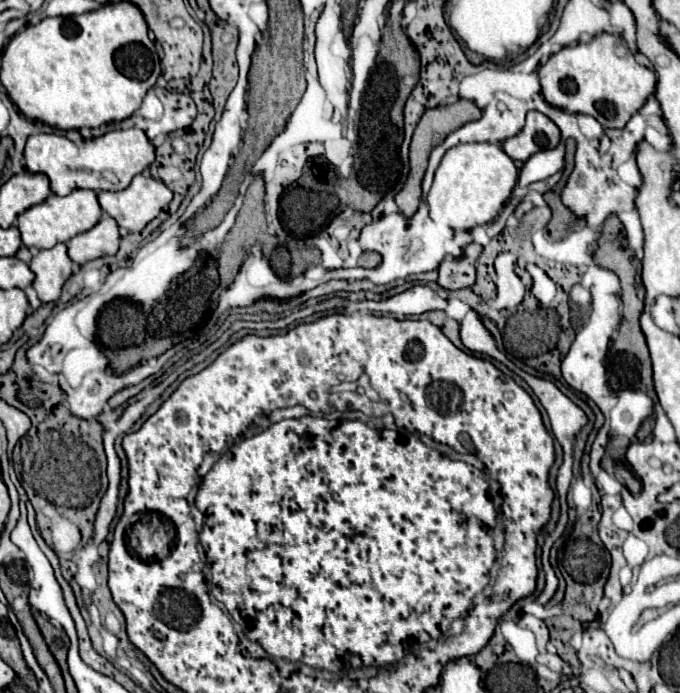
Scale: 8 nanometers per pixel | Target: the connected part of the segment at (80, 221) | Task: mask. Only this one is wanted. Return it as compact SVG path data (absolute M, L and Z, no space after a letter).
M74 190L68 196L52 194L44 202L28 208L26 212L22 212L18 216L16 226L22 232L22 242L28 248L42 250L42 248L52 248L58 242L68 242L76 234L82 234L82 232L94 228L98 224L100 216L102 216L102 208L96 200L96 192L94 190Z

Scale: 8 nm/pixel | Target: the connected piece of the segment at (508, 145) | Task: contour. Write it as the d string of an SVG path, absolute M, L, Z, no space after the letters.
M528 112L526 126L512 138L504 140L504 152L516 160L526 162L532 154L548 148L556 148L560 142L558 126L542 112Z

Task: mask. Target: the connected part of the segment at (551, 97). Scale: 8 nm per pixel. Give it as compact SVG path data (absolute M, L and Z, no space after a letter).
M598 34L588 44L562 48L562 52L550 56L548 62L540 66L538 74L542 96L548 104L576 114L590 114L604 128L624 128L630 116L642 108L656 88L654 72L640 66L626 44L612 34Z

